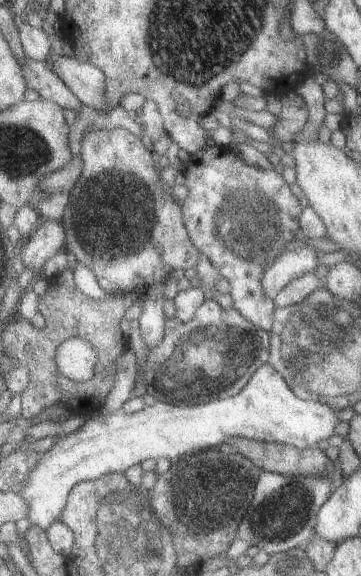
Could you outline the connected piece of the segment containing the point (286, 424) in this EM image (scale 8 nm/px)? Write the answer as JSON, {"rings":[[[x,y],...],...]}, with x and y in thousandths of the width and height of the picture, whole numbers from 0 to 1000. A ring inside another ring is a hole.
{"rings":[[[745,632],[723,634],[695,649],[673,675],[632,691],[546,703],[432,696],[371,717],[355,719],[324,708],[307,717],[263,717],[244,726],[208,752],[166,753],[169,759],[108,790],[91,814],[58,835],[58,849],[44,858],[64,863],[75,877],[69,899],[83,911],[127,920],[158,906],[199,842],[269,832],[285,823],[338,821],[402,797],[452,793],[479,800],[524,783],[596,776],[629,759],[767,767],[845,780],[925,755],[922,747],[942,733],[914,705],[817,689],[778,651]]]}

